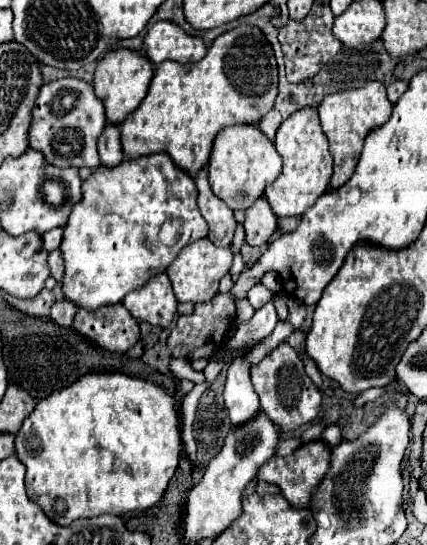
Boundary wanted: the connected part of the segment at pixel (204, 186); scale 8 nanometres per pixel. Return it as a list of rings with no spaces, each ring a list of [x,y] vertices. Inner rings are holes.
[[[206,167],[200,169],[200,173],[196,173],[196,187],[198,187],[200,213],[208,221],[208,227],[210,227],[208,239],[214,241],[218,247],[230,247],[234,239],[236,219],[232,215],[232,209],[228,209],[228,205],[224,205],[224,201],[220,201],[212,193]]]

